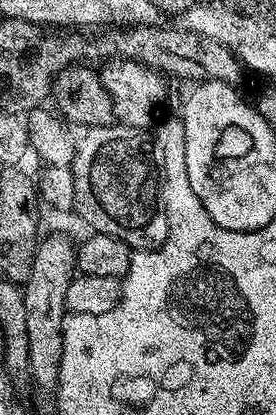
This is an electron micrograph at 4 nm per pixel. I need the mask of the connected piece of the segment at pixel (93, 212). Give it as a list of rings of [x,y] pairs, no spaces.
[[[120,124],[84,127],[75,138],[75,156],[73,157],[71,169],[75,176],[75,214],[78,214],[78,216],[89,225],[88,229],[90,231],[98,234],[106,234],[107,236],[115,236],[119,240],[123,240],[127,243],[134,251],[157,250],[165,243],[169,235],[169,221],[159,201],[159,162],[155,157],[154,143],[151,141],[150,135],[146,133],[146,131],[136,130],[130,126],[122,126]]]

